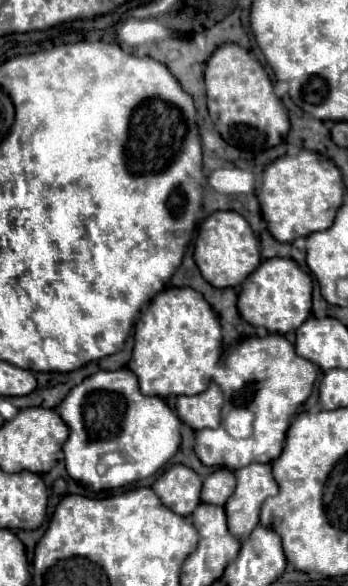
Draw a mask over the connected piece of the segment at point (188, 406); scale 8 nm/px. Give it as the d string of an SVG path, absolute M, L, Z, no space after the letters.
M211 383L211 387L199 395L177 397L177 417L195 431L205 427L215 429L221 425L221 405L223 393Z

